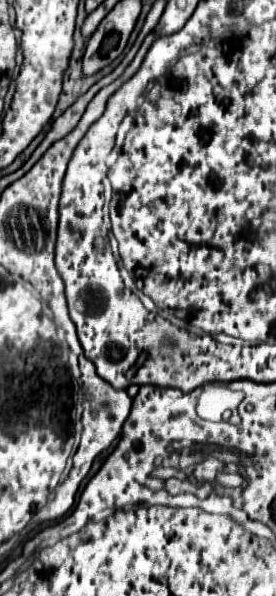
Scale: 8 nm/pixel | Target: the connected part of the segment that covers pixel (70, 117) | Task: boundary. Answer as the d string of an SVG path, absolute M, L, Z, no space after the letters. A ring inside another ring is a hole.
M79 97L63 115L59 115L55 121L53 121L53 125L51 125L51 129L47 131L47 135L45 135L45 139L43 139L43 143L35 149L35 153L33 155L43 155L55 141L59 141L61 137L65 137L69 131L73 131L75 129L75 125L79 123L79 119L81 119L81 115L85 113L85 107L87 107L87 103L89 103L91 99L89 97Z

